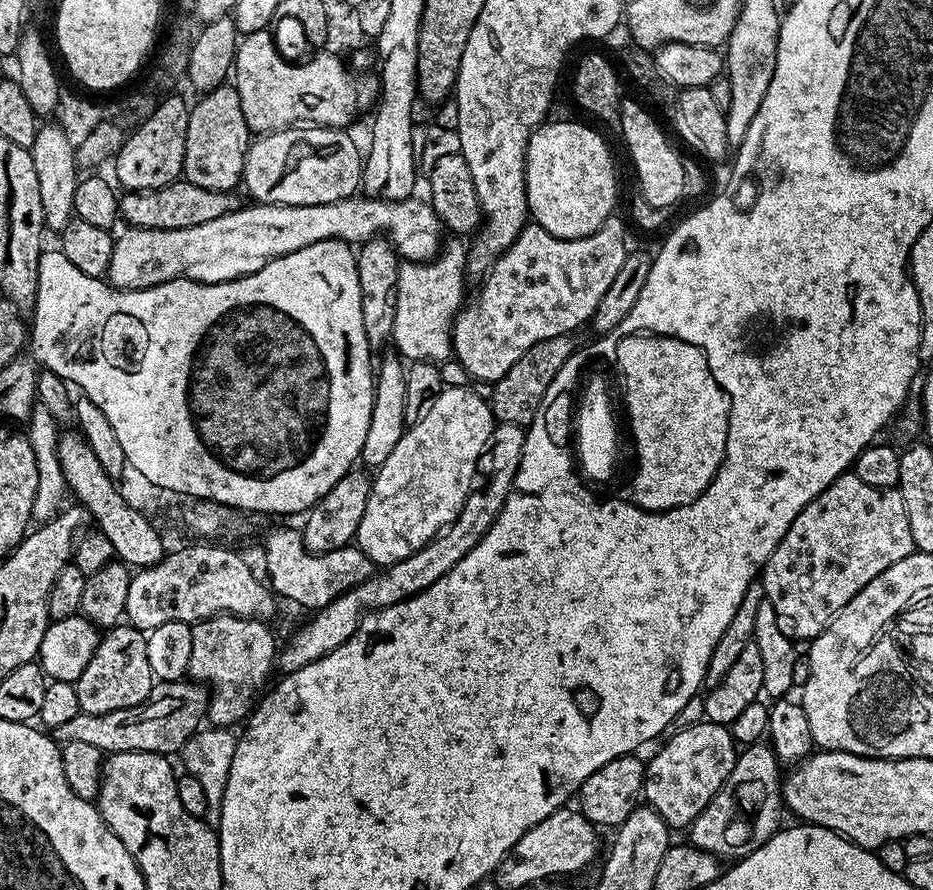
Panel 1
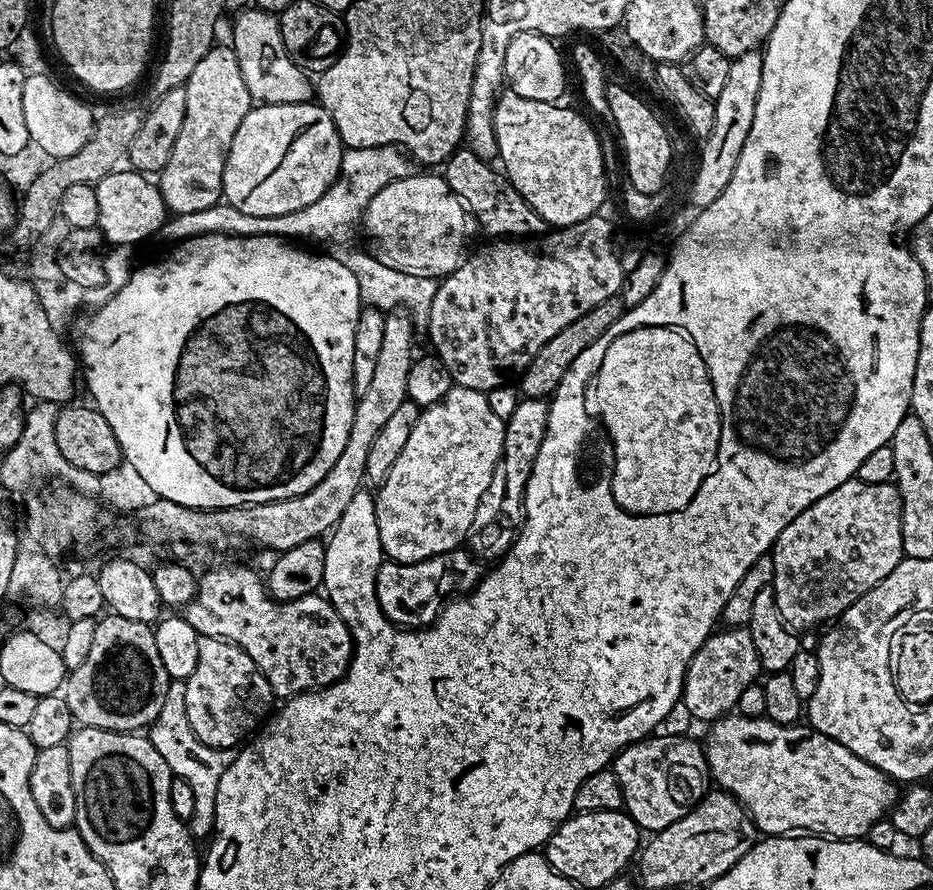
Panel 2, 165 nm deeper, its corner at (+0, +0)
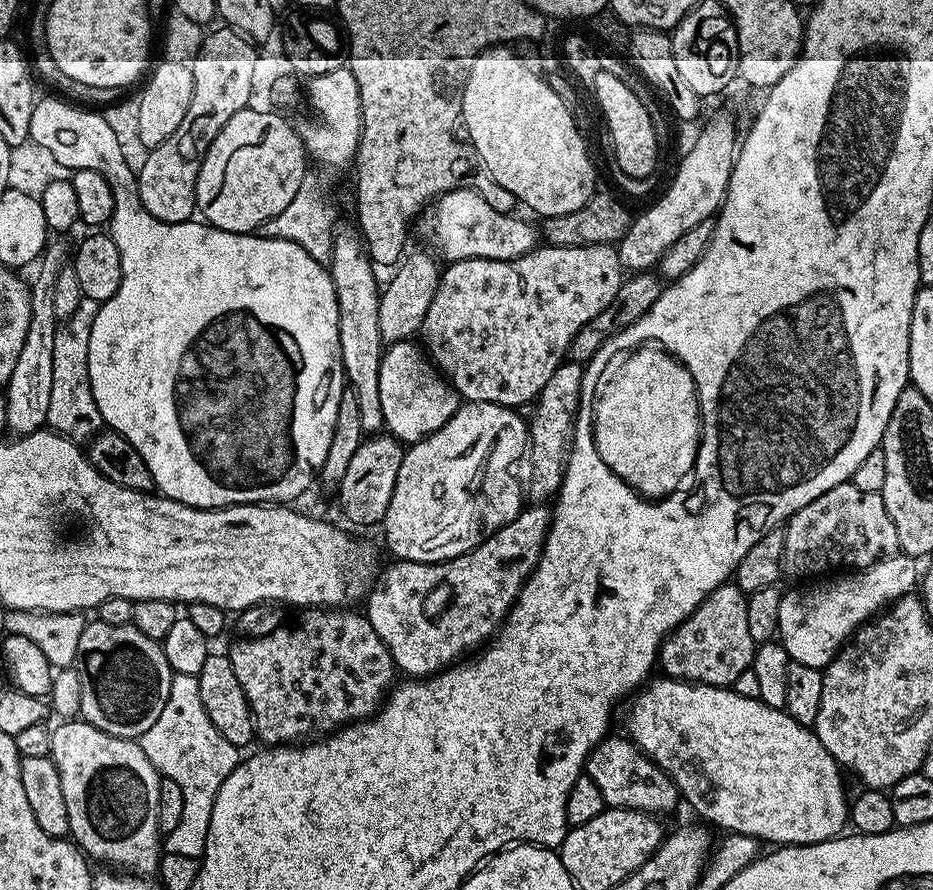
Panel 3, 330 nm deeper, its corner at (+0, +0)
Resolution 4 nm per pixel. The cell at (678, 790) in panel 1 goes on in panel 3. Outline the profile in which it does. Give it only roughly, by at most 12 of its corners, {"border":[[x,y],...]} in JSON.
{"border":[[609,735],[586,774],[605,805],[674,811],[676,783],[631,739]]}

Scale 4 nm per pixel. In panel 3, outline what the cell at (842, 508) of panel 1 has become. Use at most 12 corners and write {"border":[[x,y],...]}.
{"border":[[849,482],[787,520],[782,572],[899,552],[880,493]]}

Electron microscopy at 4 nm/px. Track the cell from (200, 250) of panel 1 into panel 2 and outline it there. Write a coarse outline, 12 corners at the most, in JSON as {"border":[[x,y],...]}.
{"border":[[443,175],[391,180],[362,225],[402,272],[443,278],[474,221]]}

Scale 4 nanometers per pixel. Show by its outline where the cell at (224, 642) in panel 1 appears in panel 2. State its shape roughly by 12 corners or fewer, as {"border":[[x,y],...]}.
{"border":[[200,638],[184,685],[190,730],[235,749],[274,704],[254,658]]}

